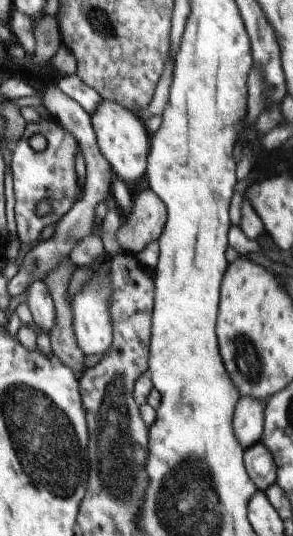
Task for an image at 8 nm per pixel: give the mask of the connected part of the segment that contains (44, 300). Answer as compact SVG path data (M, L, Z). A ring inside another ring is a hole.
M35 280L27 290L27 304L34 322L37 322L45 333L55 326L55 305L49 294L49 289L43 280Z

